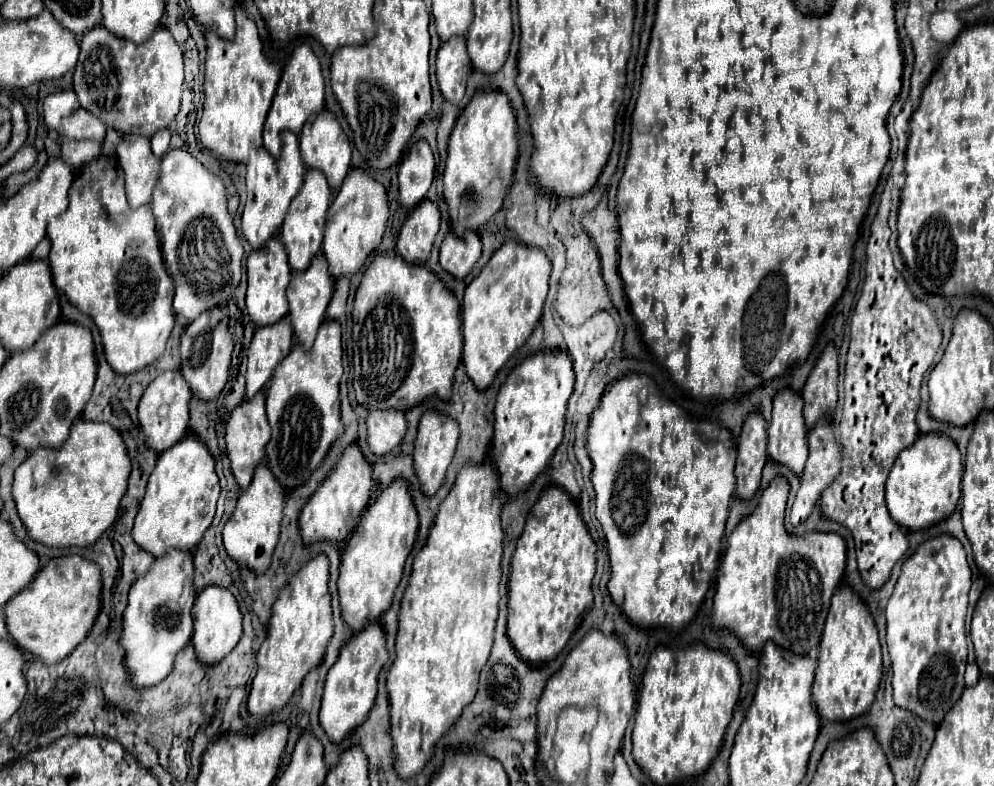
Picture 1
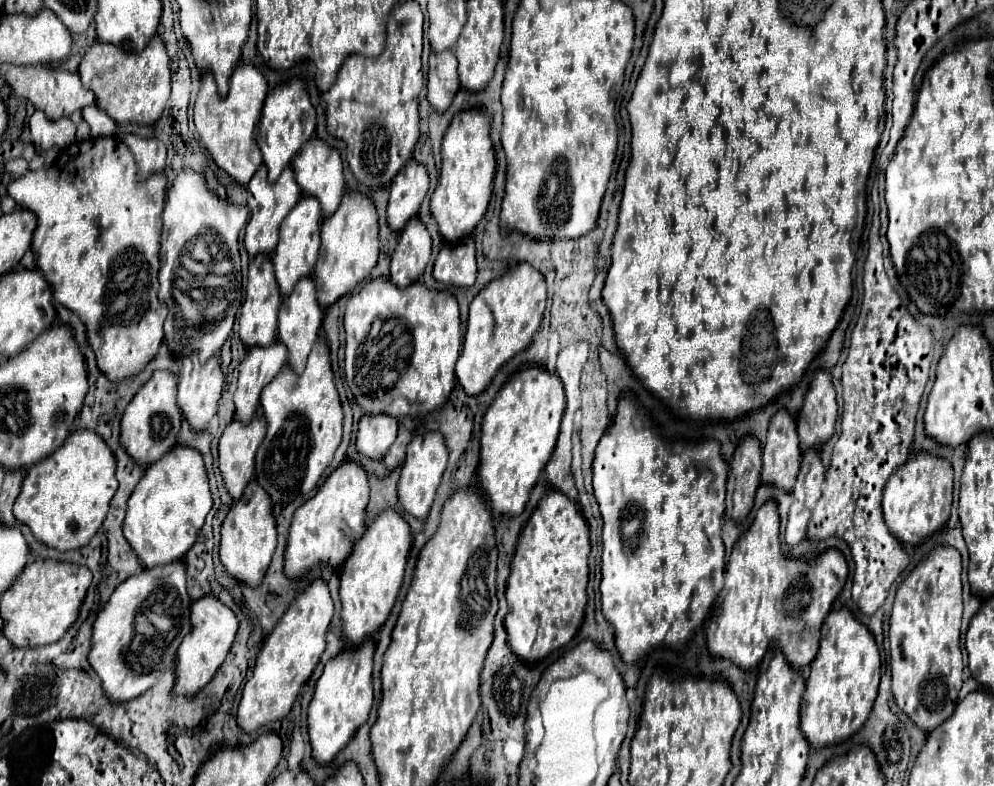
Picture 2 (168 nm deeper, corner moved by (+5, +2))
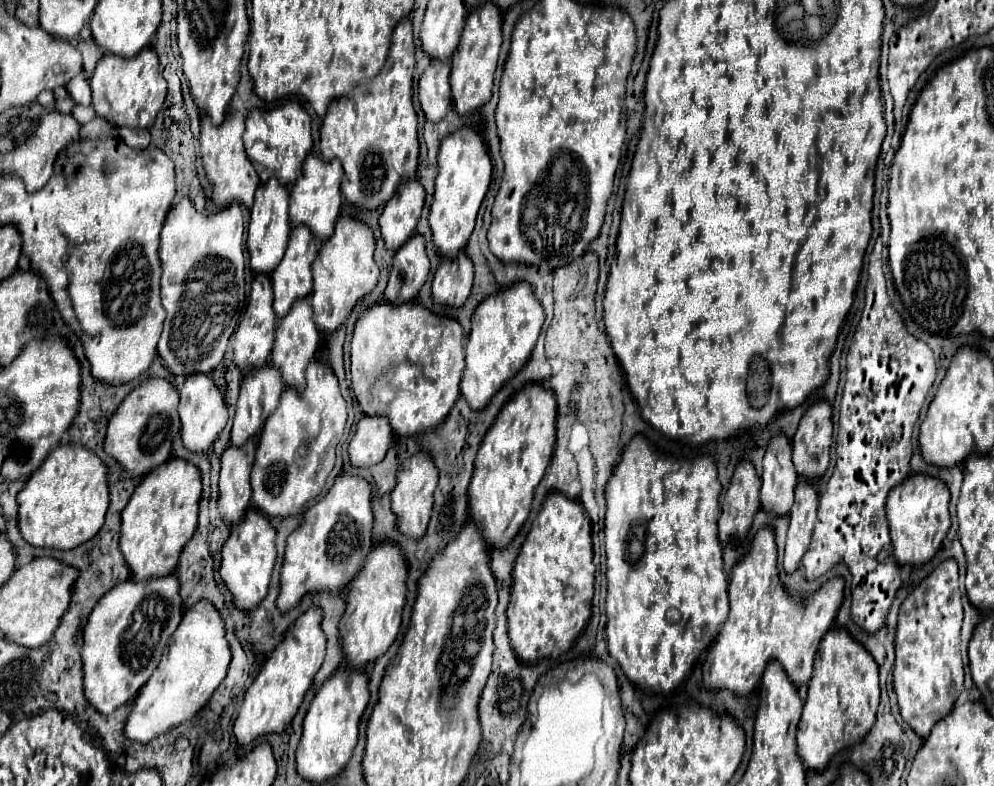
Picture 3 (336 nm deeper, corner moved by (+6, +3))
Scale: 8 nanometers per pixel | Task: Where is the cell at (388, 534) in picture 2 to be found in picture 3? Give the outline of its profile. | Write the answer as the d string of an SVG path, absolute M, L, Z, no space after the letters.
M376 542L364 560L364 568L348 584L346 592L346 612L340 620L340 636L346 660L354 668L364 668L382 656L400 630L402 608L406 602L406 576L408 564L396 542Z

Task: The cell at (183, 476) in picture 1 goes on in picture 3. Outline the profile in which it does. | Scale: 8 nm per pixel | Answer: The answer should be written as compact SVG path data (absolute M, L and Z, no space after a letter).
M172 456L154 472L146 474L122 510L120 552L124 554L132 578L166 576L176 570L182 548L196 532L198 504L202 498L202 478L196 466Z

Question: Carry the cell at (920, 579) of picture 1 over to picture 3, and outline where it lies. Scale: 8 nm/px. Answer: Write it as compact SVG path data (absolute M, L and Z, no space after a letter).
M944 560L926 576L902 602L896 628L896 664L894 692L904 722L926 738L934 724L950 714L956 698L964 690L964 670L960 658L962 604L958 588L956 560Z

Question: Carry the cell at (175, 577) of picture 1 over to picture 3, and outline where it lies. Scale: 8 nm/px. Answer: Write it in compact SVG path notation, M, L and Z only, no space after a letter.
M174 574L120 582L98 600L82 632L84 694L98 712L110 714L140 692L182 622L182 614L180 582Z

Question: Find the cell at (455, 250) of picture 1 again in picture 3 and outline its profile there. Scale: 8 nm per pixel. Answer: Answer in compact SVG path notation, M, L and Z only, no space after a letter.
M460 252L456 258L444 258L432 280L434 302L462 306L470 294L472 278L474 266L464 252Z

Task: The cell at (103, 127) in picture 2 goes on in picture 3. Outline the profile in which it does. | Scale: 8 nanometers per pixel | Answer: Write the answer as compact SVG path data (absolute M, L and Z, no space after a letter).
M80 76L78 80L74 80L74 84L70 84L70 88L66 88L72 96L74 102L78 104L84 104L84 106L90 106L92 104L92 92L90 92L90 86L86 82L84 76Z

